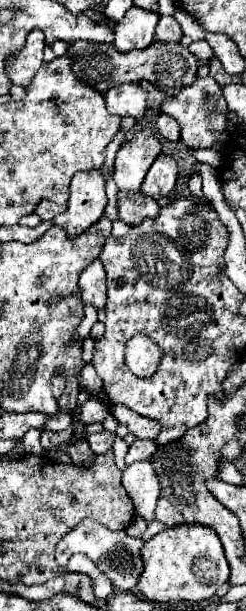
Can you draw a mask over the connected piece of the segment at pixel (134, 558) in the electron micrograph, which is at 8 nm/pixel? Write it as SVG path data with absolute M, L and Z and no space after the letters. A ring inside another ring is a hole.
M83 520L81 524L77 524L75 530L71 530L67 536L61 538L61 542L57 544L55 558L57 558L59 566L65 568L69 556L75 554L75 552L81 552L91 562L95 562L101 572L107 574L107 578L111 580L111 584L113 584L115 590L119 590L119 592L131 592L137 586L139 576L143 572L141 546L143 546L141 538L133 538L127 532L121 532L121 530L119 532L111 532L111 530L107 530L105 526L101 526L95 520Z

